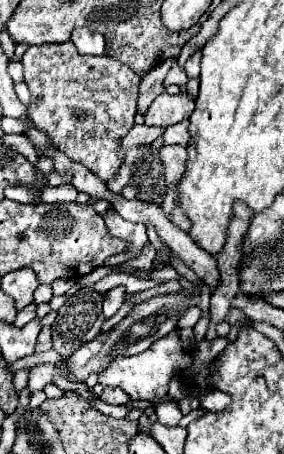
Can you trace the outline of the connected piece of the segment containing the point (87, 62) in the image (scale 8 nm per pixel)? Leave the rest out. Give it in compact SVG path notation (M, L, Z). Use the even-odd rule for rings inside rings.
M72 41L30 47L22 57L22 65L24 83L32 93L28 113L36 127L46 131L56 147L84 163L98 179L112 179L122 165L122 159L116 159L116 143L134 125L140 77L110 56L76 53Z

